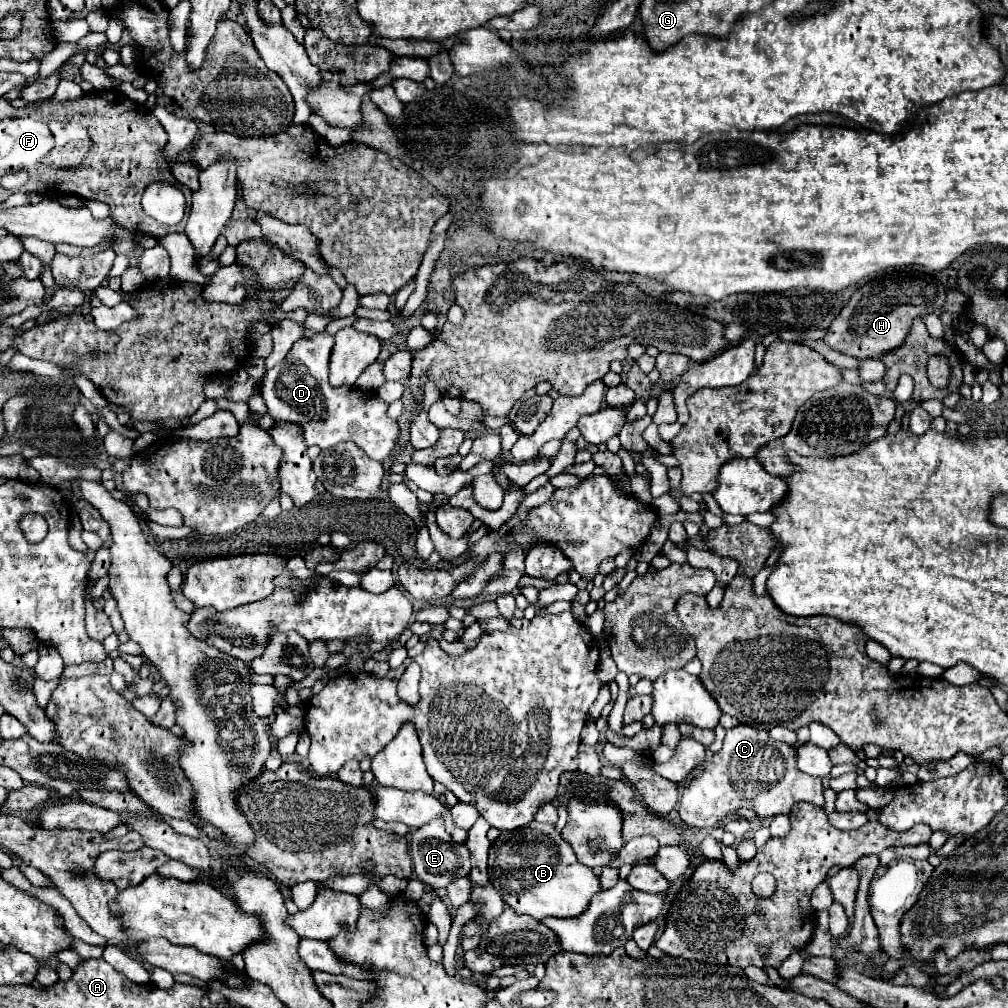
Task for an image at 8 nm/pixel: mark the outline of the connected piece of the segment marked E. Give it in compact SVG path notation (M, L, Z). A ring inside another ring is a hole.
M434 818L432 822L420 826L416 832L412 832L412 838L410 838L410 854L412 854L416 876L424 884L430 884L434 890L448 886L454 878L468 876L470 874L470 854L456 852L456 850L458 846L452 842L450 834L446 832L442 818Z

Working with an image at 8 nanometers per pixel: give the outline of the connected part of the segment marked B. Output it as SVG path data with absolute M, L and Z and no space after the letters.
M530 822L516 834L502 832L490 848L488 874L492 882L500 882L498 890L516 914L528 914L536 920L546 916L572 918L582 914L592 894L600 890L594 870L576 860L574 850L562 840L554 824Z

